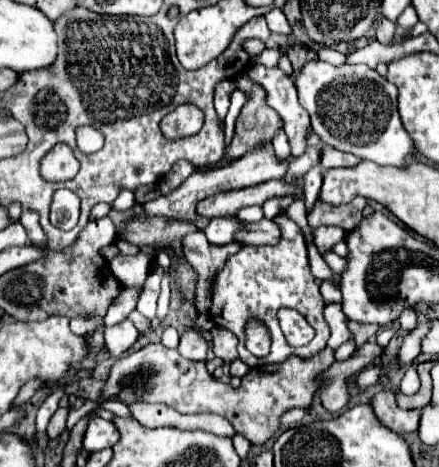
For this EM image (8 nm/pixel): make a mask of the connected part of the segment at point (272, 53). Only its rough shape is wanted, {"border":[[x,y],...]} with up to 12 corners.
{"border":[[280,50],[262,52],[262,56],[252,58],[252,62],[260,62],[264,66],[276,66]]}

